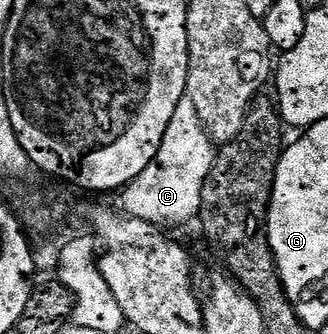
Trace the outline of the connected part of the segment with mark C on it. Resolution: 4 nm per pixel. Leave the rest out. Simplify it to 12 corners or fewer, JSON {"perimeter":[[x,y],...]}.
{"perimeter":[[185,95],[122,211],[193,222],[216,145]]}

